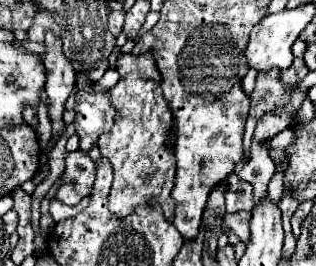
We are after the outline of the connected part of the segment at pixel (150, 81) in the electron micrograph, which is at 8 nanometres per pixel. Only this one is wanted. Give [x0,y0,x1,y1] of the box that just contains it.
[97,53,175,221]

